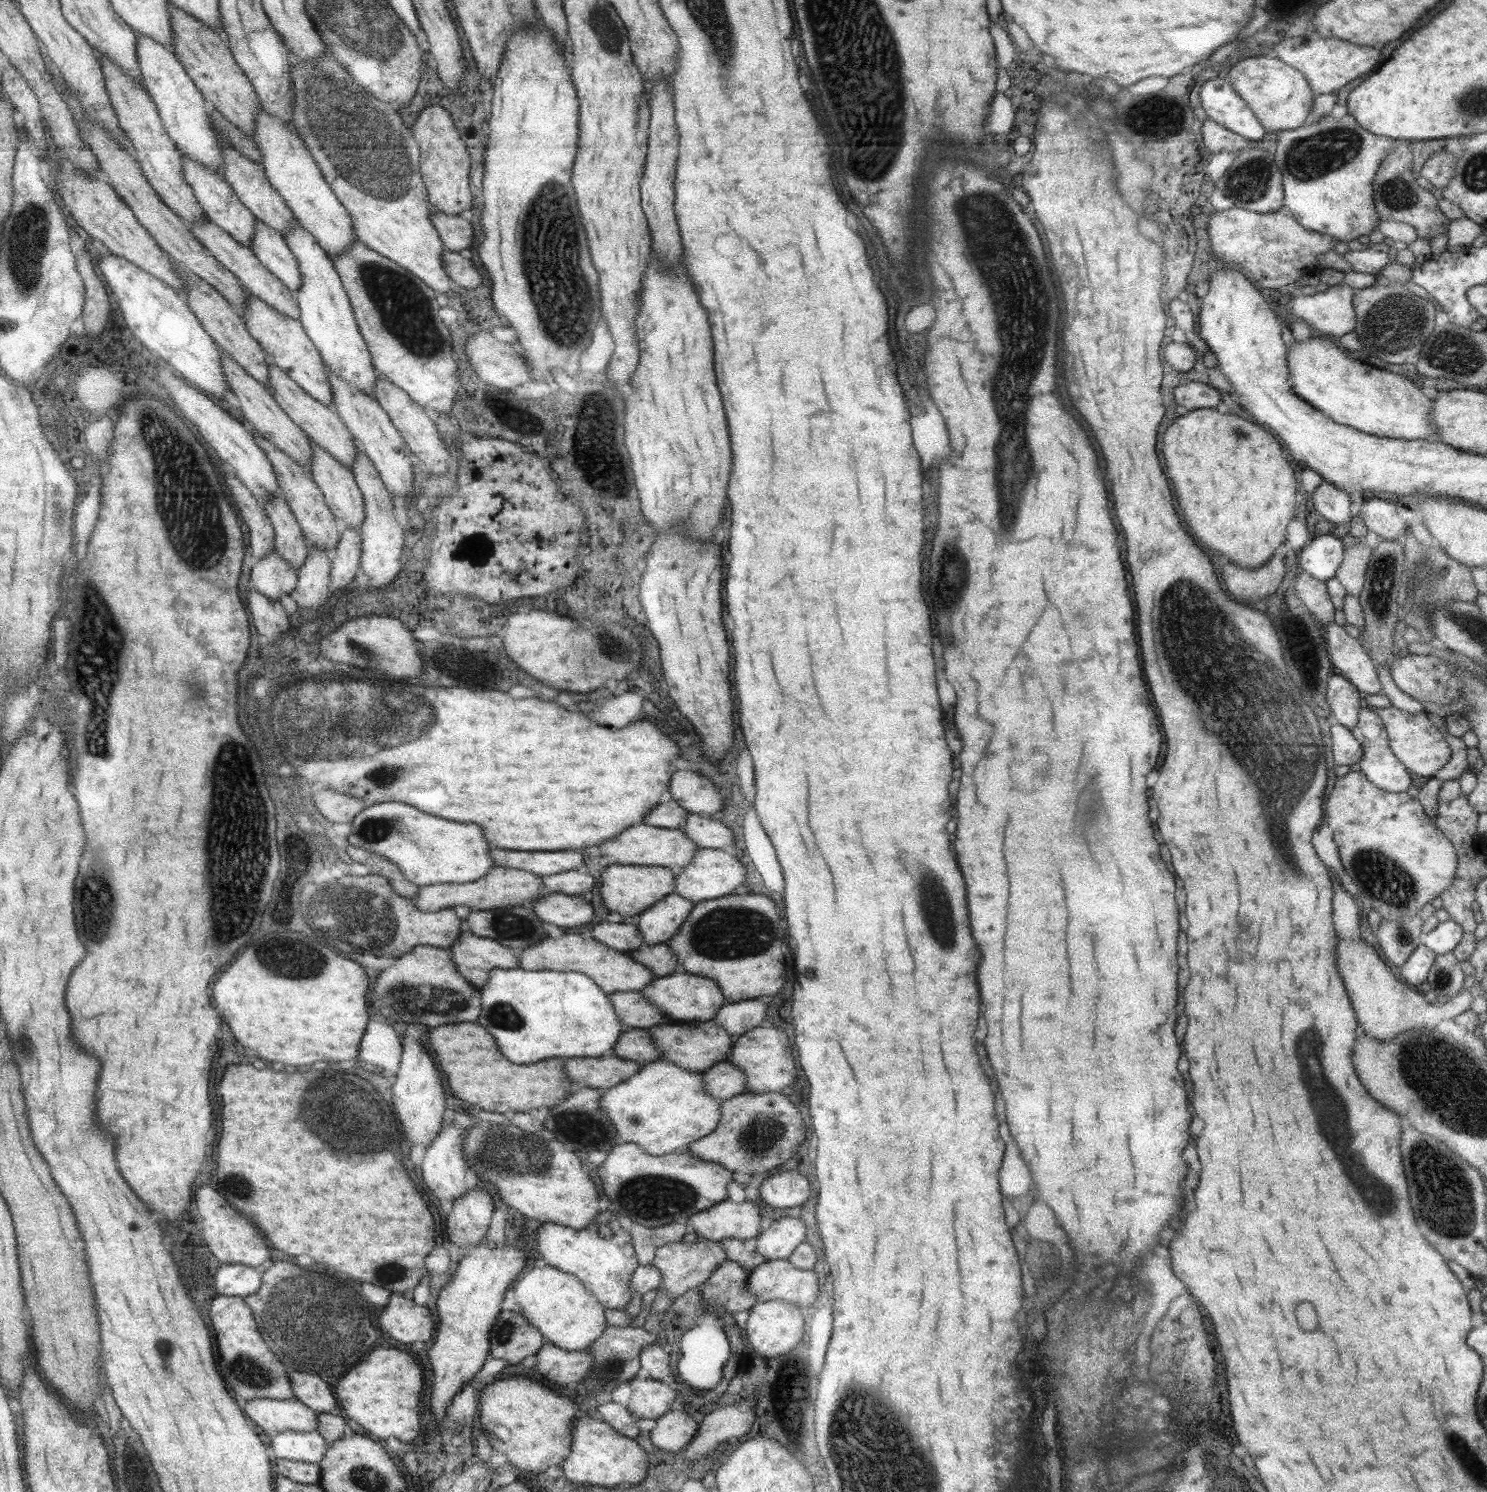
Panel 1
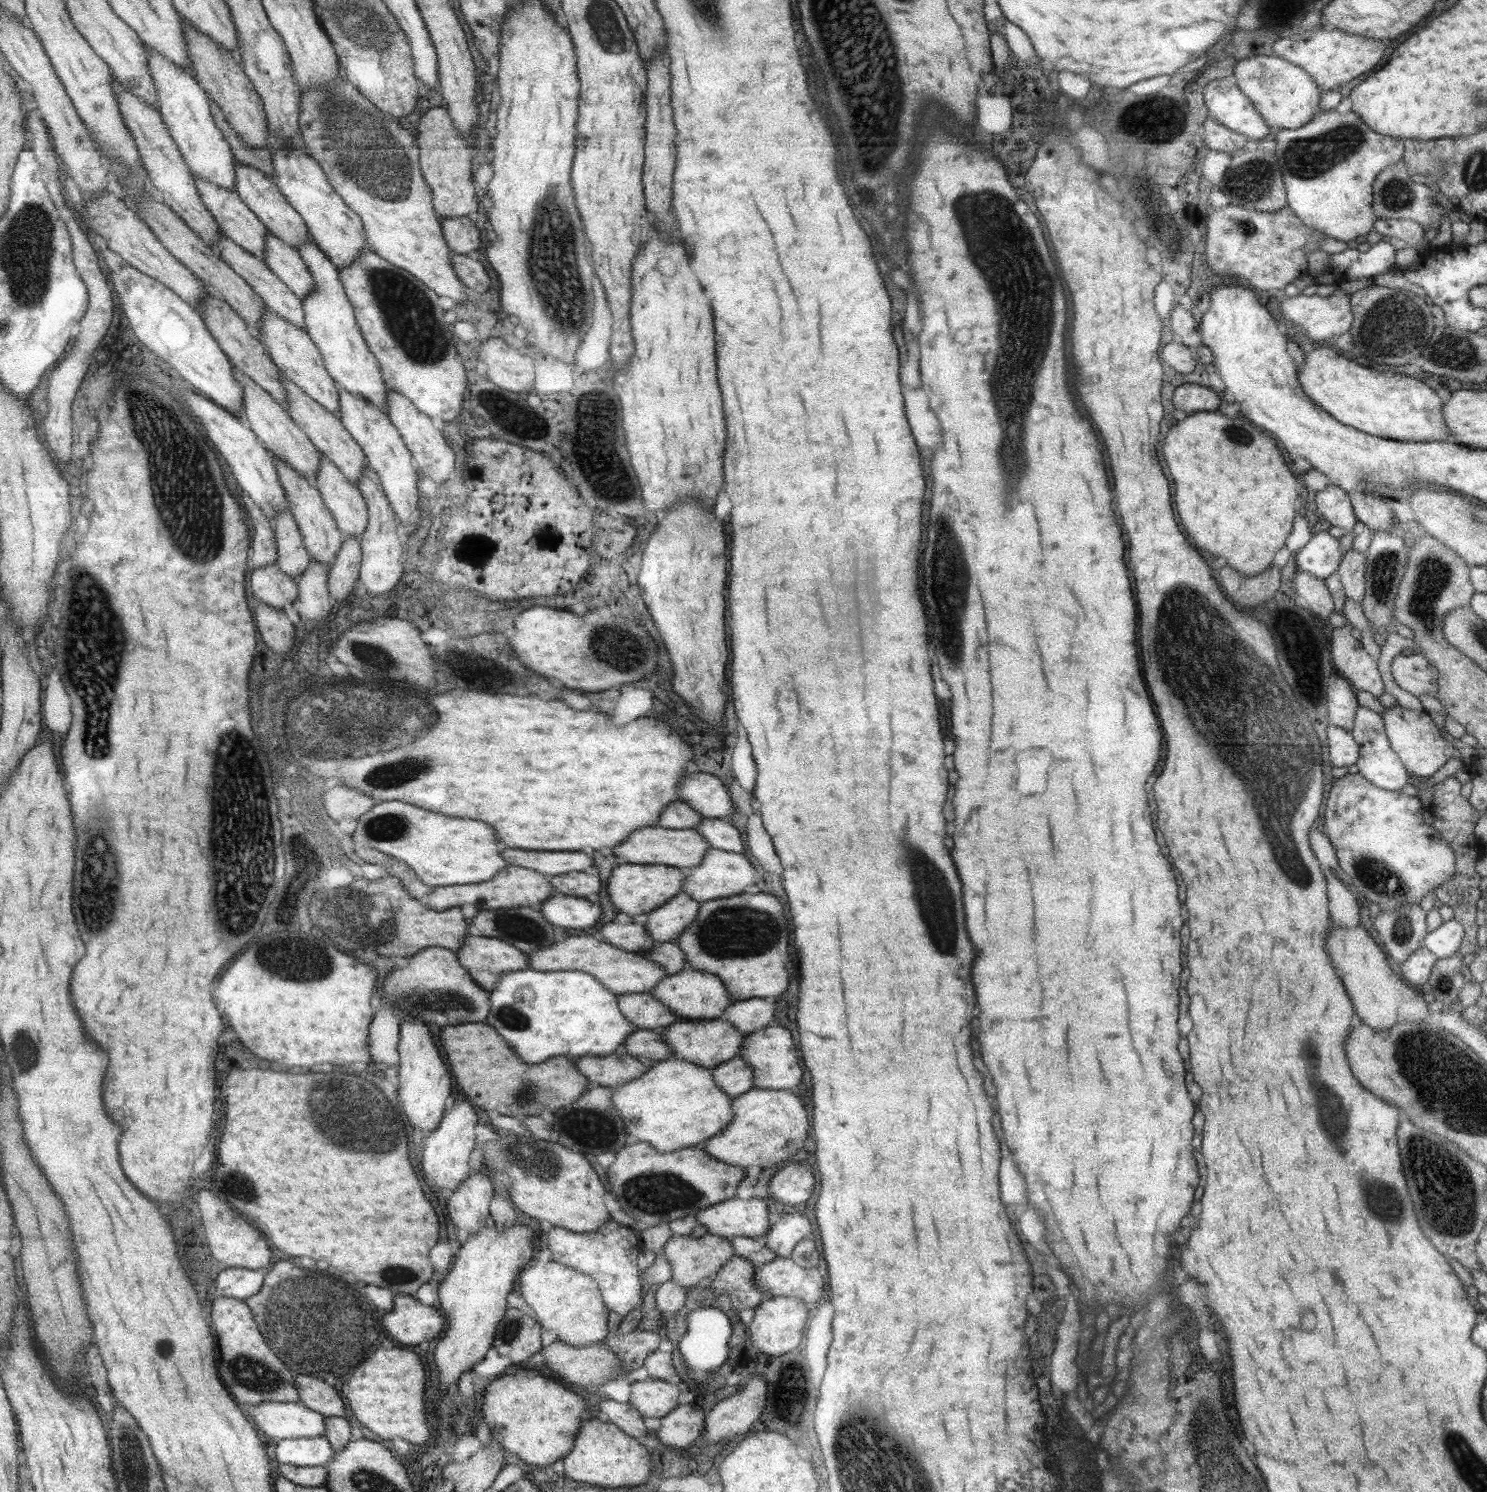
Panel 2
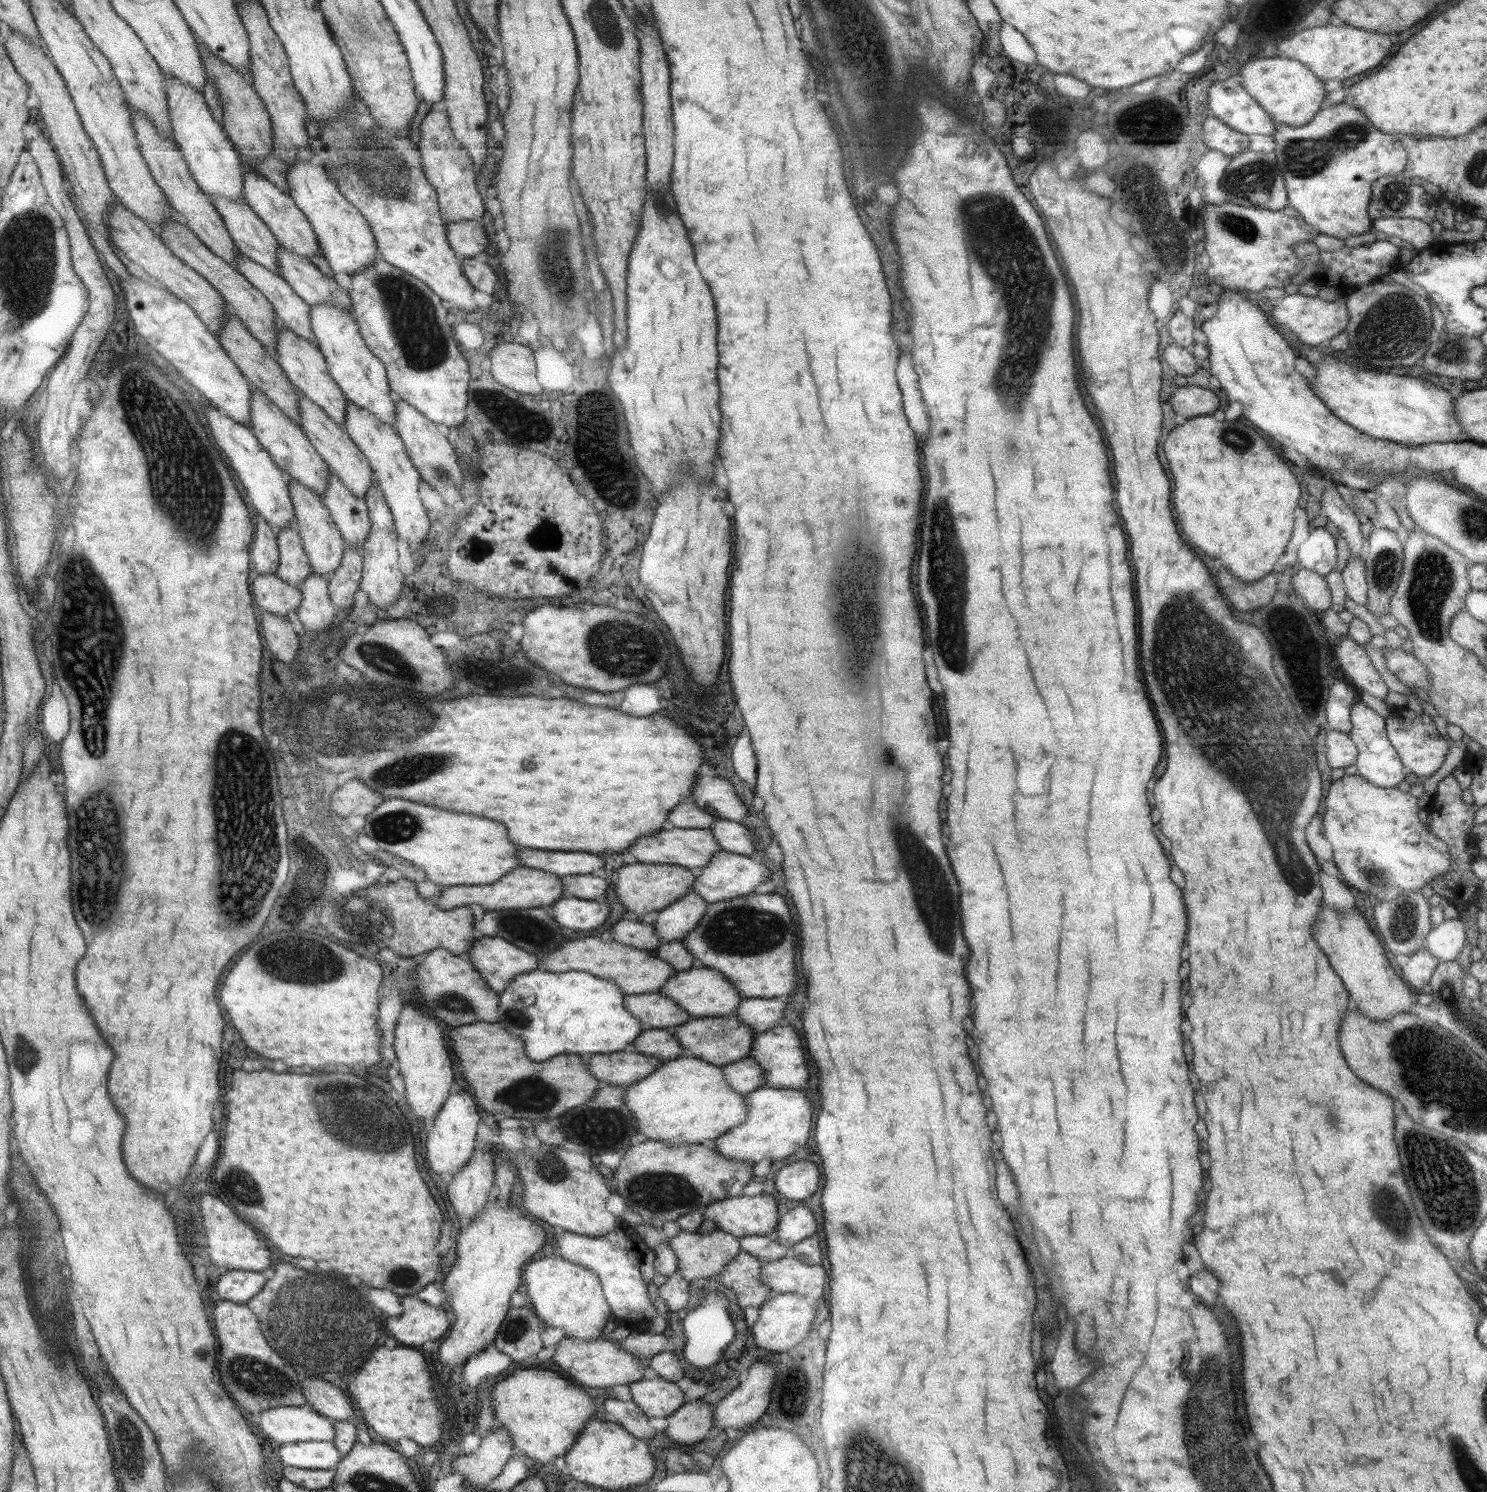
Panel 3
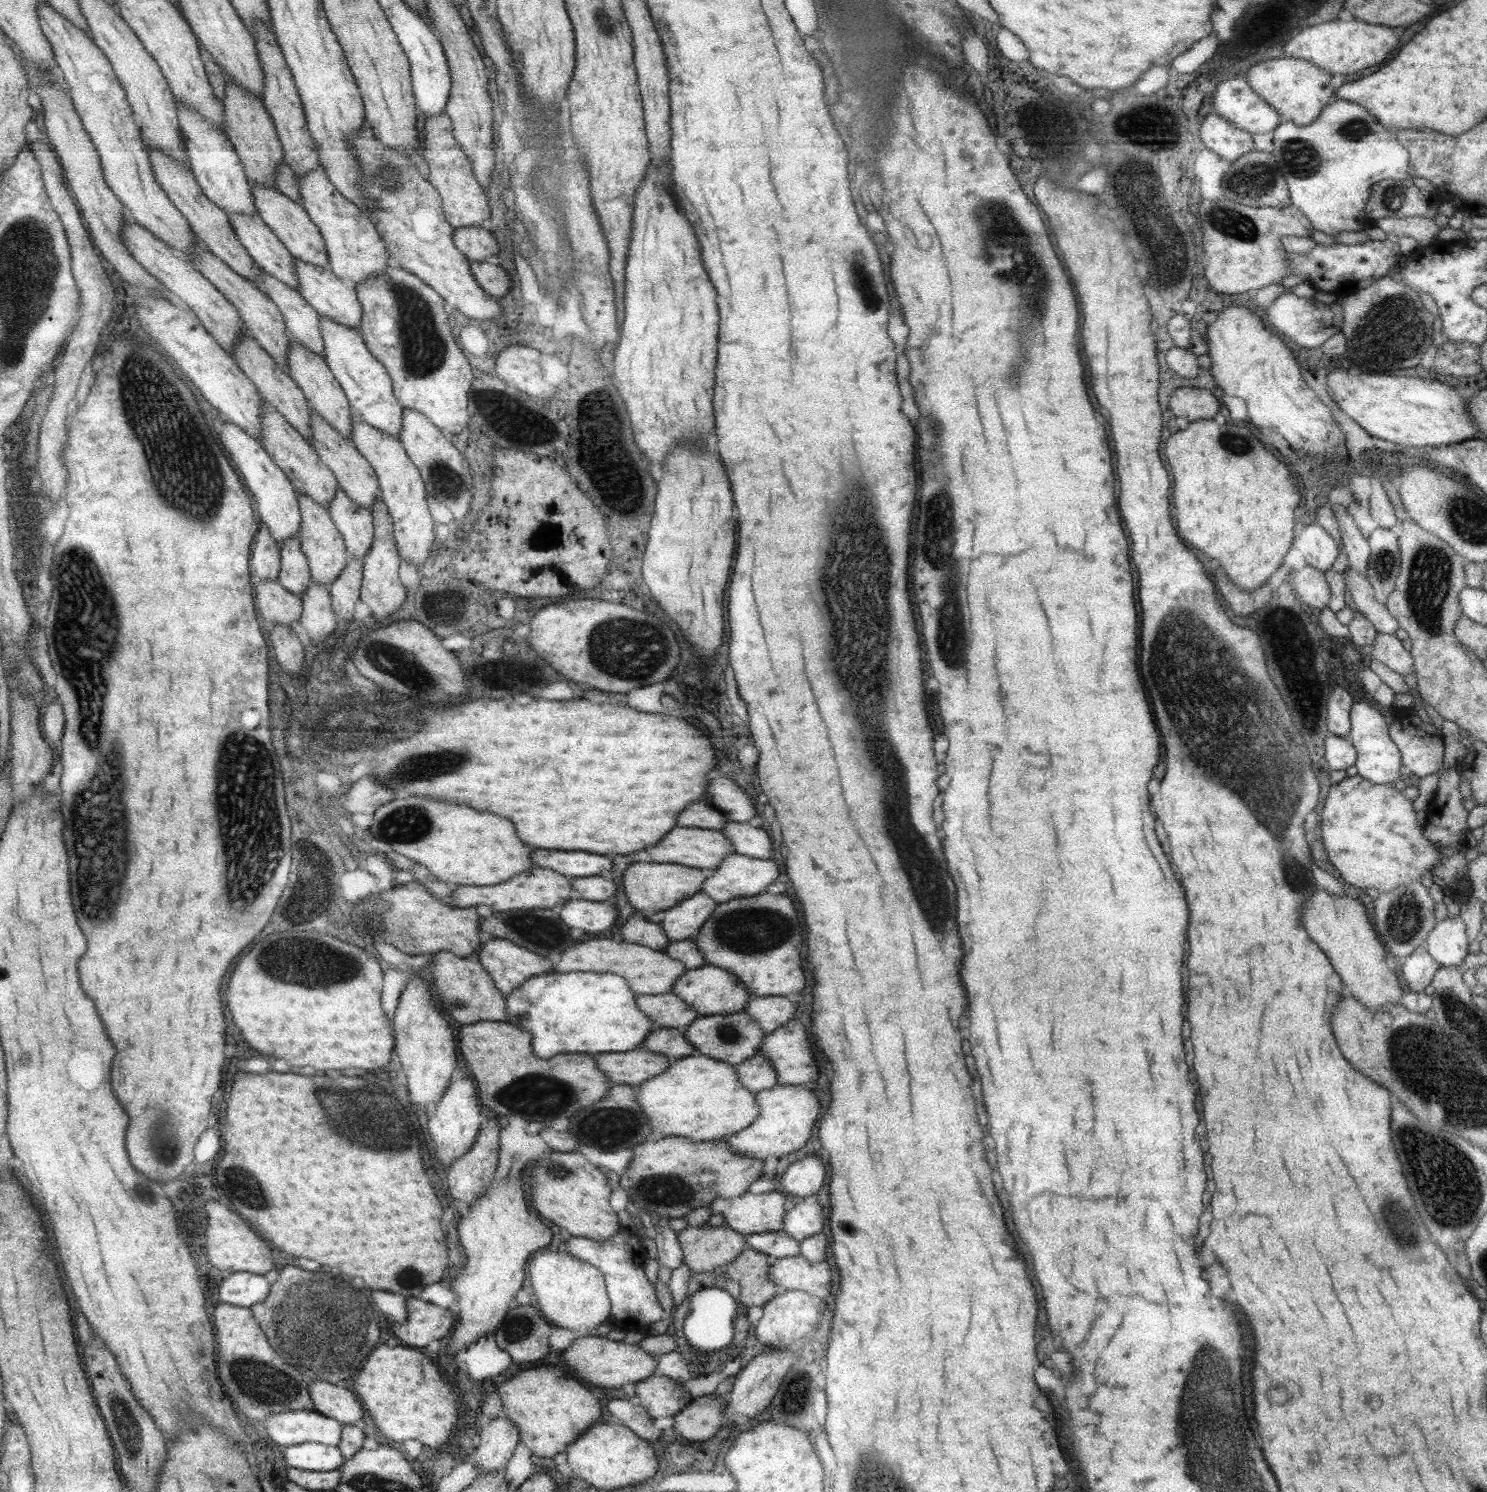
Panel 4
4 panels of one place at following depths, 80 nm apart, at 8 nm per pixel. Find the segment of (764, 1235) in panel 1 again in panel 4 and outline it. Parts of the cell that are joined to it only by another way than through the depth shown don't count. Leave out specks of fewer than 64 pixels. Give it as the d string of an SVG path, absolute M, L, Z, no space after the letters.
M799 1202L783 1215L782 1230L797 1242L820 1234L822 1228L823 1215L821 1215L821 1206L817 1203Z

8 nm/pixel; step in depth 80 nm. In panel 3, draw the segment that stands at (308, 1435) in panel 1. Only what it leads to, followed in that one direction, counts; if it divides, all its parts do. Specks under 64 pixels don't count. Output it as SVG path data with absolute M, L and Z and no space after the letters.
M307 1441L277 1446L283 1466L306 1469L333 1467L341 1458L331 1441Z

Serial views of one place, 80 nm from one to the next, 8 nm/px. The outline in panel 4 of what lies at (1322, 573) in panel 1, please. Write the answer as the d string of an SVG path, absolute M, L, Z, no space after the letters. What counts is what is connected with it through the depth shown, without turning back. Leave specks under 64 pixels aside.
M1319 523L1305 525L1292 540L1292 546L1302 555L1307 566L1323 573L1331 568L1338 553L1335 540Z

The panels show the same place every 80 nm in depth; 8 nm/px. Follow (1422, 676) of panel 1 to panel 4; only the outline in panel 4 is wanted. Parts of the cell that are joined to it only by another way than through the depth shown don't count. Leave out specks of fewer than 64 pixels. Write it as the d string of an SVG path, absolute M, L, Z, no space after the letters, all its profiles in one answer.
M1377 633L1372 645L1371 659L1382 662L1388 670L1393 670L1402 677L1414 675L1414 660L1410 651L1403 649L1401 640L1393 634Z

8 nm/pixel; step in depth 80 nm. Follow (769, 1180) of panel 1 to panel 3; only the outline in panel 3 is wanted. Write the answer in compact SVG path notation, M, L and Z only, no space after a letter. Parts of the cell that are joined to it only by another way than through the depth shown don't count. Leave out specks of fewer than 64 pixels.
M801 1159L780 1168L773 1184L787 1200L804 1202L819 1184L819 1170L809 1160Z

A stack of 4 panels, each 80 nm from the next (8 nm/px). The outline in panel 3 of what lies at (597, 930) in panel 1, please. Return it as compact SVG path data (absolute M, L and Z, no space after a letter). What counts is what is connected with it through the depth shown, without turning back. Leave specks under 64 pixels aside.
M619 920L609 930L613 941L631 948L653 952L661 940L654 933L651 924L642 924L640 920Z

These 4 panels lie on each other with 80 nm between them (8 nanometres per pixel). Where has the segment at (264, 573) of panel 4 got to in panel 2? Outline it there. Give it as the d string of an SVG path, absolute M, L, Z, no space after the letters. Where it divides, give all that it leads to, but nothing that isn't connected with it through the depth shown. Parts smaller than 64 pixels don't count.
M240 487L237 501L247 512L247 518L253 527L253 536L251 536L251 561L252 567L261 568L262 566L275 563L277 558L276 540L271 520L269 520L261 509L259 509L253 500L248 498L248 494Z

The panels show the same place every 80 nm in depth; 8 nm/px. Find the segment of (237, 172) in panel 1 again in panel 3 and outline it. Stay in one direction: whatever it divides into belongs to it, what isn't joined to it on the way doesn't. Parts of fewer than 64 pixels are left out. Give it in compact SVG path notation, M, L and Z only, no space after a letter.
M247 169L242 174L242 195L249 209L267 225L268 230L279 245L302 257L309 258L321 255L311 225L284 190L269 182L259 173Z

